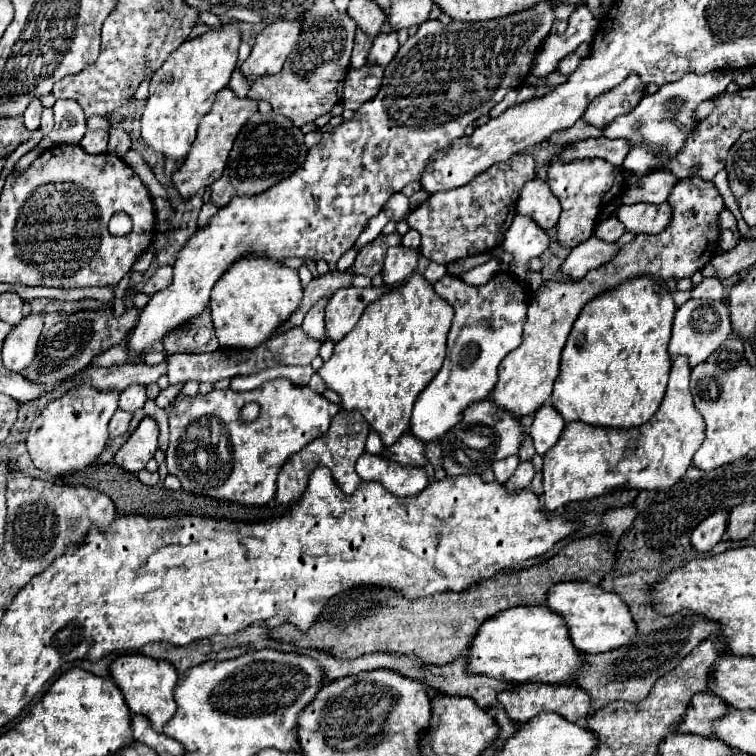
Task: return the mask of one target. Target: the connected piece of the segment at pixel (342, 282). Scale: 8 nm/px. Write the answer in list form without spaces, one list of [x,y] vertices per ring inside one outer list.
[[[336,271],[336,273],[326,273],[322,277],[316,277],[308,283],[308,287],[304,289],[304,297],[298,305],[298,309],[292,313],[292,319],[288,319],[288,323],[292,327],[300,327],[302,325],[302,319],[304,315],[308,313],[308,309],[320,299],[320,297],[330,297],[334,295],[340,287],[350,287],[352,285],[352,275],[348,271]]]

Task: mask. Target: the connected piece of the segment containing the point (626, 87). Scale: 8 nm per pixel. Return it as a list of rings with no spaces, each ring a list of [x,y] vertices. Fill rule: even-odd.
[[[630,73],[630,77],[622,81],[616,89],[610,89],[608,93],[594,97],[584,113],[584,119],[586,123],[602,129],[616,117],[630,113],[642,97],[644,97],[644,83],[636,73]]]

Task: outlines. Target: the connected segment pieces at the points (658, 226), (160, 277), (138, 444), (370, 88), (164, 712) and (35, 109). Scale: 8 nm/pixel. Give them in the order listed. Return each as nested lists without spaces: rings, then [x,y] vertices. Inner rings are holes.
[[[668,201],[660,205],[650,203],[636,203],[636,205],[622,205],[616,211],[616,217],[624,223],[626,231],[632,233],[660,233],[668,227],[672,219],[672,207]]]
[[[164,265],[164,267],[160,267],[160,269],[144,283],[142,291],[144,291],[146,295],[154,295],[154,293],[158,293],[160,289],[168,287],[170,283],[172,283],[172,267],[170,267],[170,265]]]
[[[144,417],[130,439],[114,455],[114,463],[130,473],[138,473],[156,453],[158,423],[152,417]]]
[[[366,63],[360,69],[350,69],[344,81],[344,107],[346,109],[358,109],[360,103],[370,101],[382,83],[382,75],[384,75],[384,67],[380,65],[370,65]]]
[[[132,653],[132,655],[120,655],[118,659],[114,659],[108,667],[108,673],[110,673],[112,681],[118,685],[118,689],[122,691],[130,711],[146,715],[152,729],[162,731],[162,727],[168,723],[168,719],[176,711],[176,703],[172,699],[172,689],[176,687],[178,671],[174,669],[174,665],[164,659],[152,659],[142,653]]]
[[[36,99],[32,101],[32,105],[28,105],[24,113],[24,125],[28,131],[36,131],[40,127],[40,113],[42,113],[42,105],[40,105],[40,99]]]

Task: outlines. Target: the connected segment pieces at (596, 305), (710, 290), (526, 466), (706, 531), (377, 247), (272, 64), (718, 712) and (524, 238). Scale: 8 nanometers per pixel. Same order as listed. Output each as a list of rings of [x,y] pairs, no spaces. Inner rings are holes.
[[[634,277],[588,301],[580,311],[566,347],[550,397],[564,421],[630,429],[646,423],[662,403],[670,355],[668,341],[674,299],[654,277]]]
[[[704,279],[696,289],[692,289],[692,297],[704,297],[704,299],[714,299],[720,301],[722,299],[722,283],[718,279]]]
[[[522,461],[516,469],[516,473],[506,481],[506,487],[508,491],[516,491],[516,489],[524,489],[524,487],[530,487],[530,481],[534,477],[534,467],[532,467],[532,461]]]
[[[724,509],[708,515],[694,531],[692,531],[692,545],[696,551],[706,553],[710,551],[724,535],[726,531],[726,523],[728,523],[728,513]]]
[[[392,233],[388,237],[380,235],[378,239],[374,239],[372,243],[368,243],[366,247],[360,249],[358,257],[356,257],[356,263],[354,263],[354,269],[358,275],[366,275],[366,277],[374,277],[380,273],[380,265],[384,263],[384,253],[386,249],[390,247],[388,241],[392,241],[394,245],[400,245],[400,235]]]
[[[274,21],[266,25],[252,47],[250,57],[240,65],[242,75],[254,83],[260,77],[280,73],[292,45],[296,45],[300,35],[300,21]]]
[[[696,693],[690,701],[690,707],[686,709],[684,721],[676,731],[712,737],[712,721],[716,721],[716,717],[722,717],[728,711],[730,707],[724,705],[720,697],[712,693]]]
[[[518,215],[514,217],[506,239],[502,241],[500,247],[514,255],[512,261],[512,273],[518,279],[526,279],[528,275],[528,261],[532,257],[540,257],[550,245],[550,235],[536,225],[536,221],[532,221],[532,217],[524,217]]]

